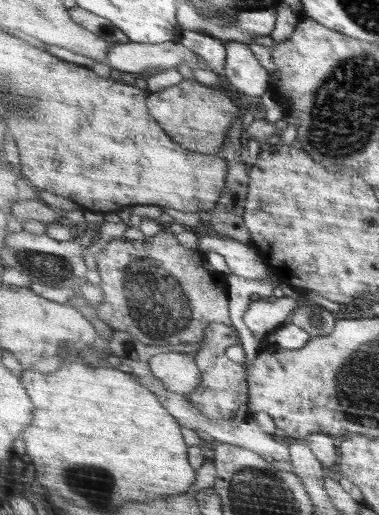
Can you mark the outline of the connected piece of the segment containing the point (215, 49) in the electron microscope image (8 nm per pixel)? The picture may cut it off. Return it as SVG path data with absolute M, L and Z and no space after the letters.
M201 30L184 31L180 41L185 46L189 46L191 50L195 50L207 68L212 69L221 78L225 76L228 79L226 76L228 62L228 44L226 41L205 34Z

